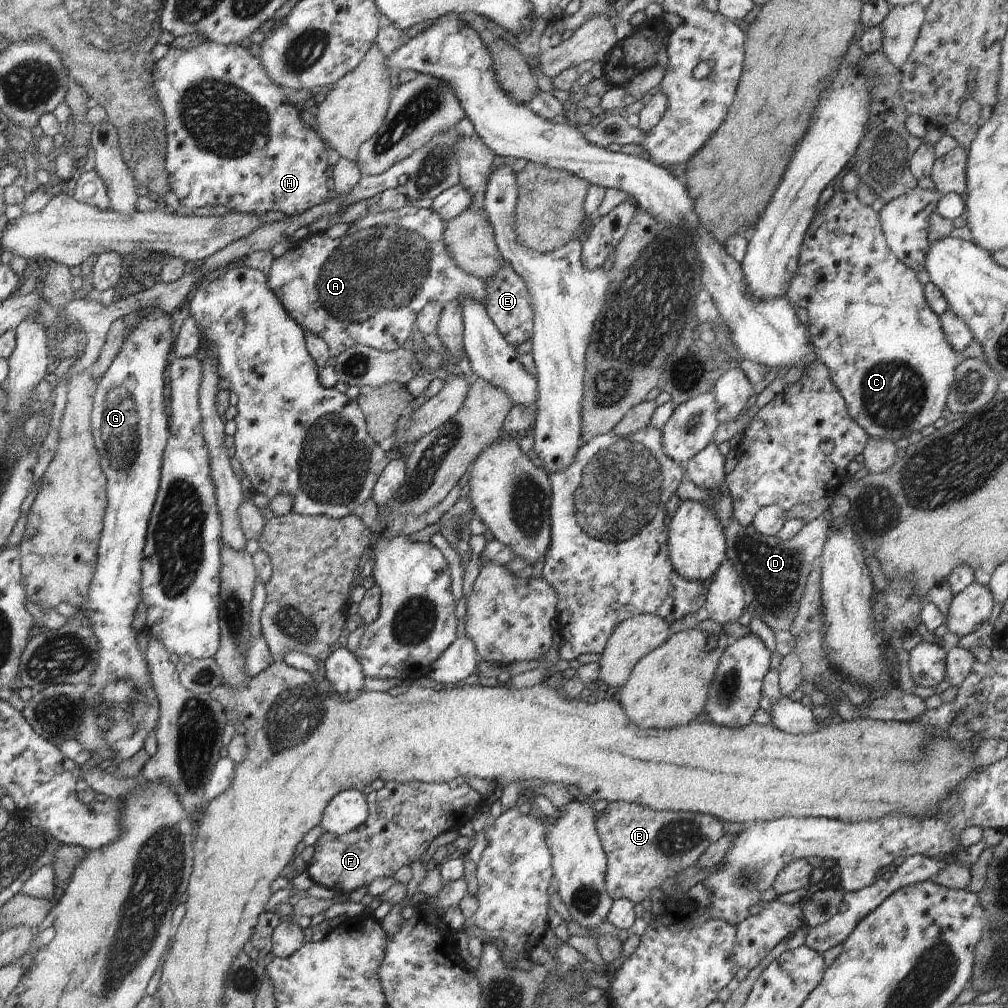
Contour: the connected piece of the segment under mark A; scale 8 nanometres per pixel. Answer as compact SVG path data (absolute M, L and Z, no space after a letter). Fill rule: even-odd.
M406 204L402 208L387 210L375 215L366 214L361 219L354 221L348 227L348 232L340 238L333 239L328 235L316 234L302 238L296 246L288 249L282 256L276 257L269 268L268 286L272 292L280 299L282 306L289 312L289 315L303 328L304 332L316 333L327 344L330 356L338 356L347 348L354 345L366 345L373 349L388 352L402 348L402 345L408 338L411 338L415 326L416 316L419 312L431 302L439 302L443 305L449 300L458 300L460 297L472 297L474 300L480 301L485 308L487 307L487 291L485 290L485 282L477 276L468 274L458 268L458 265L452 260L447 248L443 243L445 221L440 218L431 208L420 209L412 204Z

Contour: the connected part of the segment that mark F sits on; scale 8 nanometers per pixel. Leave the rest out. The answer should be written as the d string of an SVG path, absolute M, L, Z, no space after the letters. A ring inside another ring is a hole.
M458 777L447 783L425 783L422 781L408 781L395 783L385 781L384 788L372 791L367 798L369 808L368 818L349 833L336 836L325 832L313 845L314 853L306 863L306 871L312 880L319 885L330 888L336 892L348 893L357 888L366 888L376 878L390 878L393 874L406 866L411 865L426 849L432 840L446 830L460 830L468 821L472 821L474 814L482 813L483 798L466 782L464 777Z

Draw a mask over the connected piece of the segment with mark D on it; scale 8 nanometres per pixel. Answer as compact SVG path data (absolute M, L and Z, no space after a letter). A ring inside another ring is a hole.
M734 516L727 522L724 528L727 559L732 562L733 569L737 572L745 590L748 603L754 608L755 614L773 631L791 629L798 612L798 603L802 600L809 574L813 569L813 562L820 558L823 546L827 543L826 539L830 533L829 526L830 523L822 518L814 519L806 523L792 540L784 542L776 536L767 537L760 534L753 525L742 526Z

